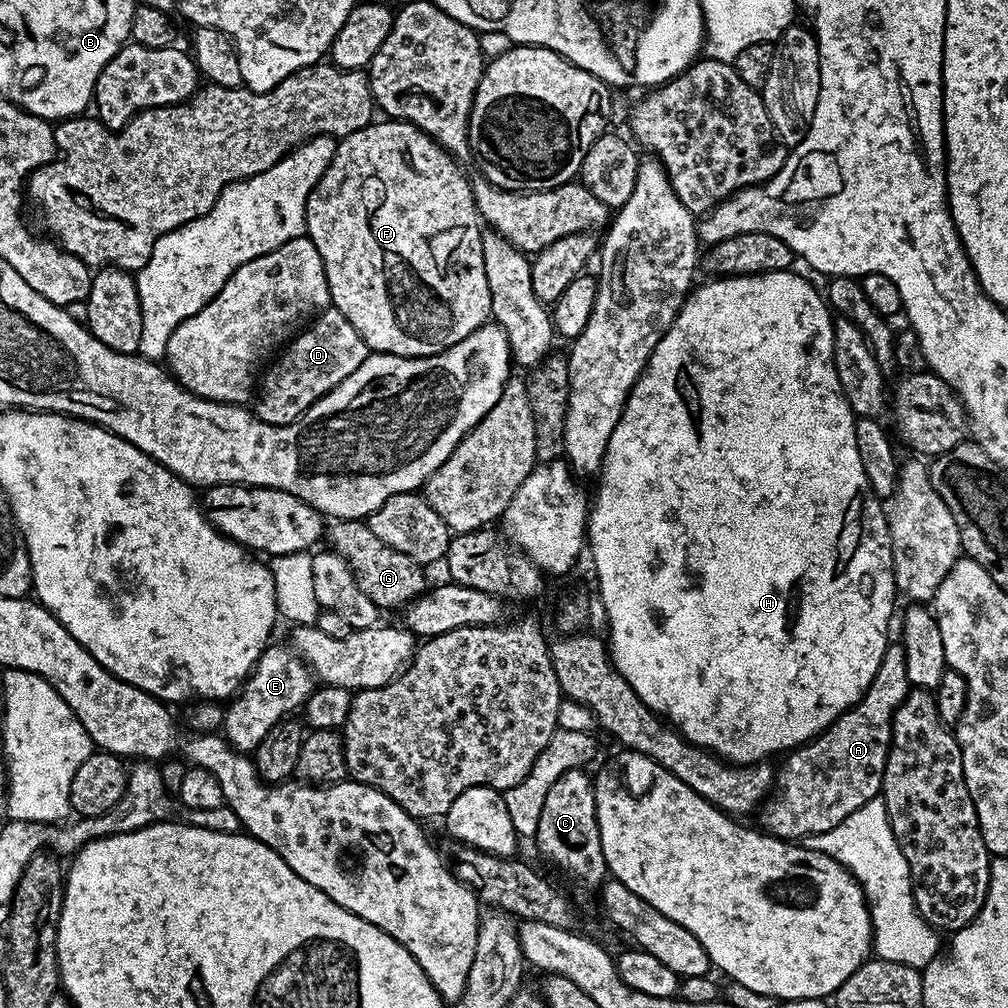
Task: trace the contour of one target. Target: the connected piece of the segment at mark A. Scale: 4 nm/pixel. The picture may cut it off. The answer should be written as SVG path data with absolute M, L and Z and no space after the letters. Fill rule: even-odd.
M889 643L868 693L826 731L787 753L784 769L774 776L775 791L759 809L759 827L780 840L802 842L807 836L834 830L854 810L877 799L884 786L884 767L892 746L892 719L909 691L904 649L899 643Z

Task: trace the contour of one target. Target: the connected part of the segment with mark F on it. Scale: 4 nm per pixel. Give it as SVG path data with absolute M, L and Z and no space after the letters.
M391 118L367 124L362 130L343 137L336 145L336 153L320 181L312 187L306 202L304 226L308 239L314 242L324 263L328 279L328 293L332 299L331 307L336 308L358 330L364 345L373 353L385 352L391 356L436 356L450 346L462 342L474 330L489 323L492 314L490 286L486 283L486 266L482 258L482 221L476 208L472 193L472 180L464 177L464 172L456 157L443 148L433 136L427 136L418 126L404 120Z

